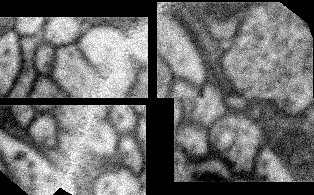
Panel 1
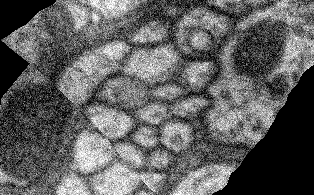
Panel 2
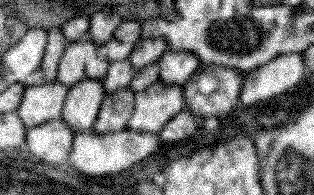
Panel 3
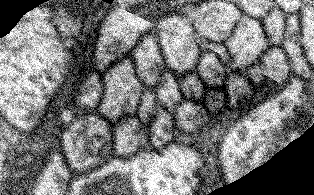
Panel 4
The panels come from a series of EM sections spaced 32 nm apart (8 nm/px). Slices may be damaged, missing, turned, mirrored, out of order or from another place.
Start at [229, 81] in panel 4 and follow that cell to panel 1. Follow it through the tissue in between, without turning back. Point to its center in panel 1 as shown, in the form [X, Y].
[42, 130]

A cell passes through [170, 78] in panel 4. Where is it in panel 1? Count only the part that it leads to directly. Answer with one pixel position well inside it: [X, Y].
[123, 115]

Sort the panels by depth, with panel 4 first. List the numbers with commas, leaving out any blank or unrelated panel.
4, 3, 2, 1

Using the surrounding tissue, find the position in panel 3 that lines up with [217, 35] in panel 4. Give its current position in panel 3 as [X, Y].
[57, 130]

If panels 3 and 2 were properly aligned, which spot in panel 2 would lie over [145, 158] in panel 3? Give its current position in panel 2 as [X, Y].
[102, 41]

